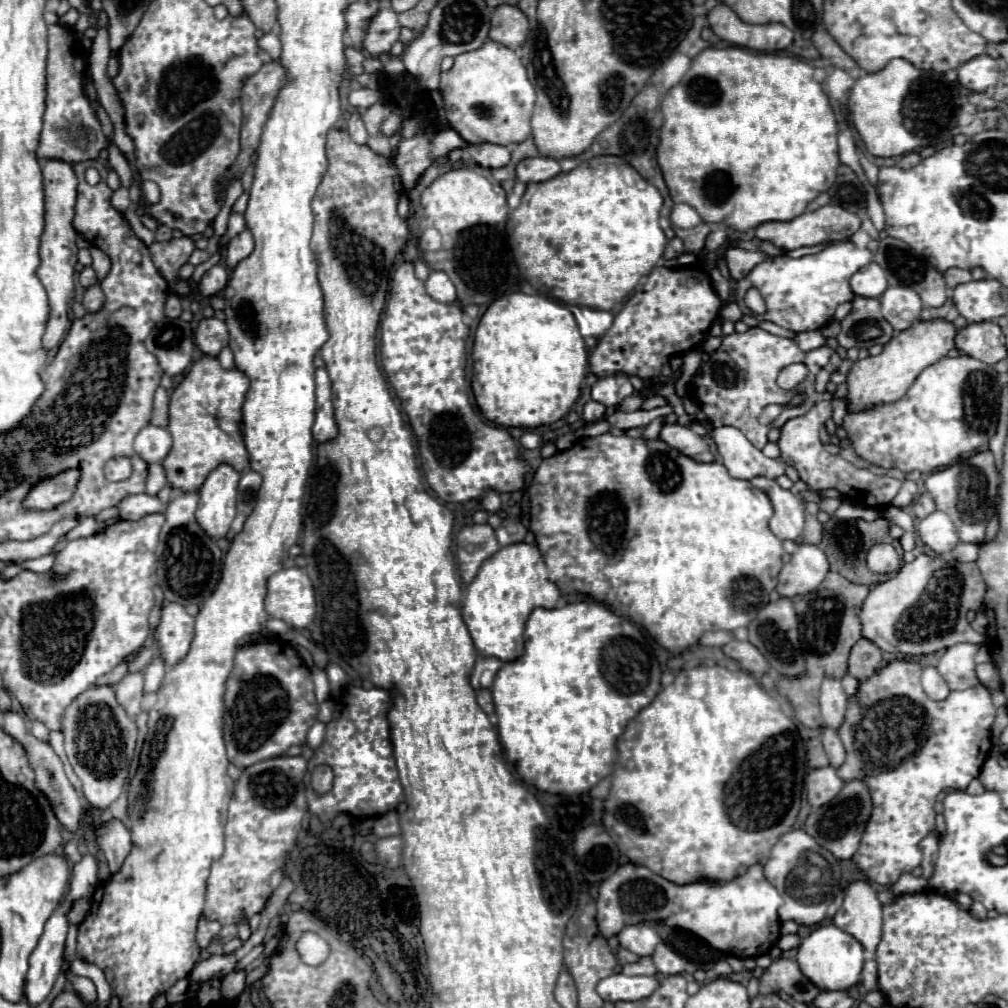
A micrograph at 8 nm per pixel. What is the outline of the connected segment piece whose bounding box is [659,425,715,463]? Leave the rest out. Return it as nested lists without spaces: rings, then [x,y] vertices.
[[[663,425],[659,439],[665,441],[667,445],[671,445],[673,449],[685,453],[687,457],[701,461],[701,463],[709,463],[715,459],[715,455],[711,453],[707,441],[703,437],[699,437],[697,433],[693,433],[689,427],[681,427],[681,425]]]

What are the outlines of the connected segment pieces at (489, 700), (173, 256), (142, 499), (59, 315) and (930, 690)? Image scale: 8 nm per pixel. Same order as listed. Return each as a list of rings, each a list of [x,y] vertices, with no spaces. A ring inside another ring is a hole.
[[[489,689],[477,691],[477,703],[479,703],[479,707],[481,707],[489,717],[495,713],[495,709],[493,709],[493,697],[491,697],[491,691],[489,691]]]
[[[181,237],[181,239],[171,239],[167,243],[153,243],[149,247],[149,253],[159,273],[167,279],[167,283],[171,283],[177,279],[179,267],[189,261],[189,255],[193,253],[193,249],[195,249],[193,239]]]
[[[147,493],[123,497],[115,507],[119,509],[119,519],[123,519],[123,521],[127,521],[127,519],[137,521],[151,513],[165,513],[165,503],[161,503],[159,497],[147,495]]]
[[[43,161],[43,187],[45,187],[45,227],[41,233],[39,257],[41,263],[37,267],[37,277],[41,279],[47,297],[49,297],[49,319],[41,339],[45,351],[59,347],[61,339],[69,331],[67,319],[67,299],[75,289],[75,263],[77,263],[77,245],[75,245],[75,229],[73,229],[73,207],[77,201],[77,177],[69,163],[61,161]]]
[[[925,667],[925,671],[923,671],[923,691],[935,701],[941,701],[949,695],[949,687],[945,685],[945,679],[937,671],[937,667]]]

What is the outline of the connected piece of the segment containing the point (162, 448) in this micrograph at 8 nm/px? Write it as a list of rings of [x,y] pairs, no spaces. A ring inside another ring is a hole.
[[[147,425],[135,437],[135,451],[147,463],[161,463],[171,449],[171,435],[165,427]]]

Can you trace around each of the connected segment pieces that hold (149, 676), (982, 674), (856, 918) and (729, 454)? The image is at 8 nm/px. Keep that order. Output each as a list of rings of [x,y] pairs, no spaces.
[[[157,655],[153,657],[145,667],[143,667],[143,675],[145,675],[145,685],[143,685],[143,691],[145,693],[153,693],[161,687],[163,683],[163,677],[165,677],[165,661]]]
[[[993,663],[977,665],[977,677],[979,677],[981,685],[985,685],[987,689],[999,689],[1001,687],[1001,681],[997,677],[997,669]]]
[[[855,881],[849,885],[843,909],[833,917],[833,925],[855,937],[865,951],[877,951],[881,941],[881,903],[871,883]]]
[[[711,427],[707,429],[711,439],[717,445],[719,461],[727,467],[729,475],[735,479],[753,479],[753,477],[769,477],[777,479],[785,475],[785,463],[779,459],[765,457],[759,449],[755,449],[749,439],[733,427]]]

